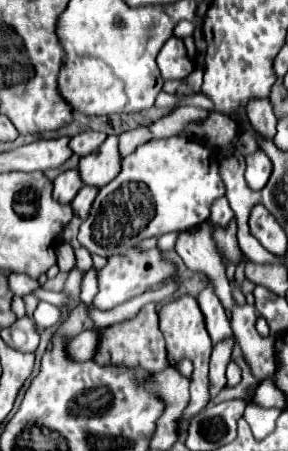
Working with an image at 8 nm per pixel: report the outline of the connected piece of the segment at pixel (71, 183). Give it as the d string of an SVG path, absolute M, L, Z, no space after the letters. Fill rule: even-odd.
M67 170L53 180L53 198L57 198L61 204L71 204L71 200L75 198L81 186L83 182L77 170Z

